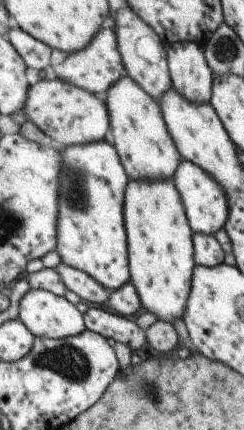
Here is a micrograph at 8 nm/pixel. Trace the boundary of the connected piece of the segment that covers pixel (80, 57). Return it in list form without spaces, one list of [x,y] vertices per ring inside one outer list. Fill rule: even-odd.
[[[104,28],[95,35],[95,38],[83,50],[69,54],[65,60],[53,66],[53,71],[58,78],[71,83],[76,87],[85,89],[94,95],[100,95],[108,90],[118,78],[121,77],[122,64],[120,63],[120,53],[116,53],[117,45],[114,45],[114,35],[110,30]]]

